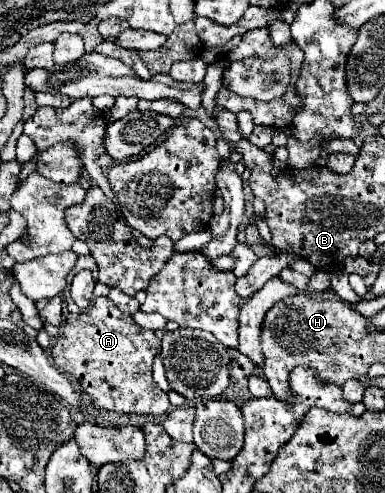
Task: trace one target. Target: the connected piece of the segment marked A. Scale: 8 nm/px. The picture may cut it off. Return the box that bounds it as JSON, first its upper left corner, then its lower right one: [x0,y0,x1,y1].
[53,297,169,415]

